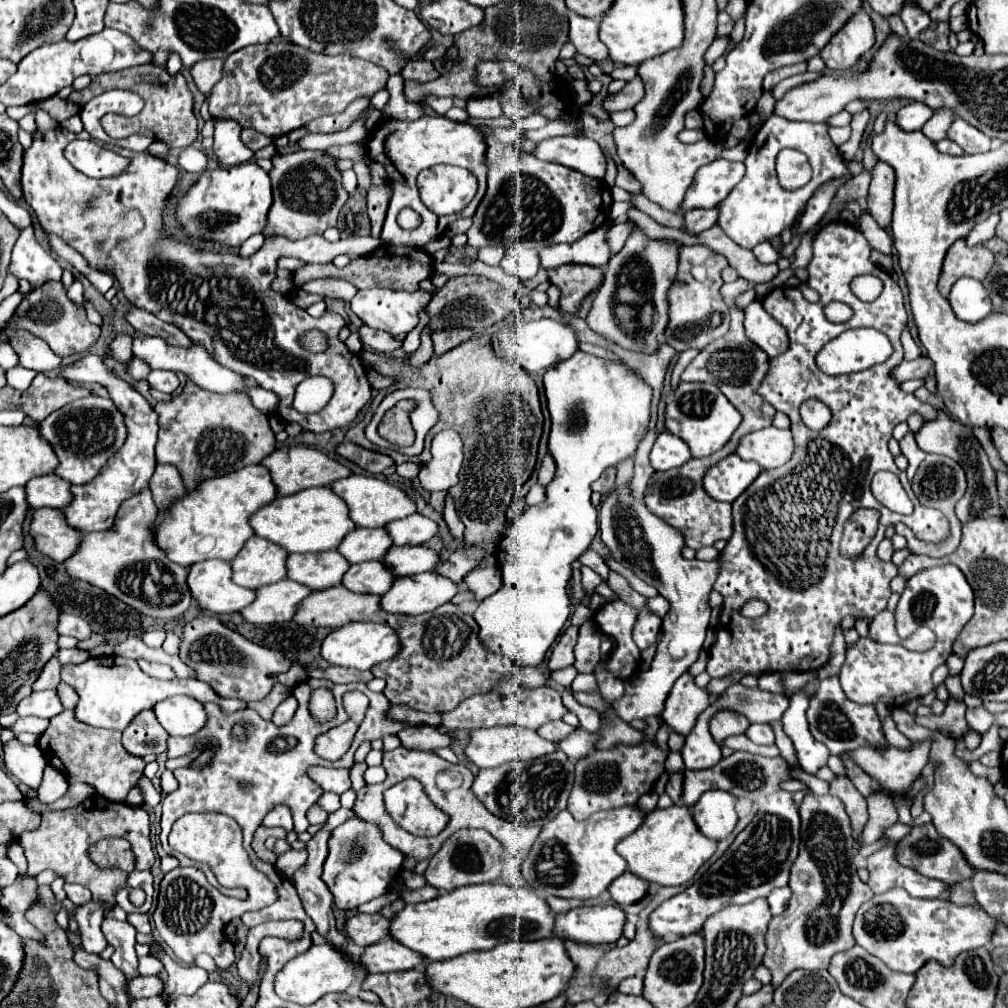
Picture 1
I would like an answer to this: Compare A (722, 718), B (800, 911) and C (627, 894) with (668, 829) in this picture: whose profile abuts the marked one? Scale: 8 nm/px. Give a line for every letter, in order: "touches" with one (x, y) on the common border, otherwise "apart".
A: apart
B: apart
C: touches (637, 876)

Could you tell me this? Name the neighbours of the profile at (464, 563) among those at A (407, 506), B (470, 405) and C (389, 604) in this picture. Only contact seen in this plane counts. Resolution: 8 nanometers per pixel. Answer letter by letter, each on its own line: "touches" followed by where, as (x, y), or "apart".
A: apart
B: touches (477, 546)
C: touches (445, 576)

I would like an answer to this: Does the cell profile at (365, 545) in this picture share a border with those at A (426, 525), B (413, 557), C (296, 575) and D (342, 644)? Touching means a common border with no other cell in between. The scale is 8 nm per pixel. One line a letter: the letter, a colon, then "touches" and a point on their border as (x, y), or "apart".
A: touches (389, 535)
B: touches (386, 552)
C: touches (343, 555)
D: apart

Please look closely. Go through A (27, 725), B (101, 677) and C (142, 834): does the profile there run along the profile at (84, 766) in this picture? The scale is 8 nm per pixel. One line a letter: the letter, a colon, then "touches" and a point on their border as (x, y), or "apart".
A: touches (46, 728)
B: touches (94, 726)
C: touches (109, 799)

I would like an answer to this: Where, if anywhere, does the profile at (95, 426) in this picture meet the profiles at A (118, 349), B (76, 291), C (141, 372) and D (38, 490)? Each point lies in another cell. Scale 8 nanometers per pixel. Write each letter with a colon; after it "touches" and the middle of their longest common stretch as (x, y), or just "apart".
A: apart
B: apart
C: apart
D: touches (62, 478)

